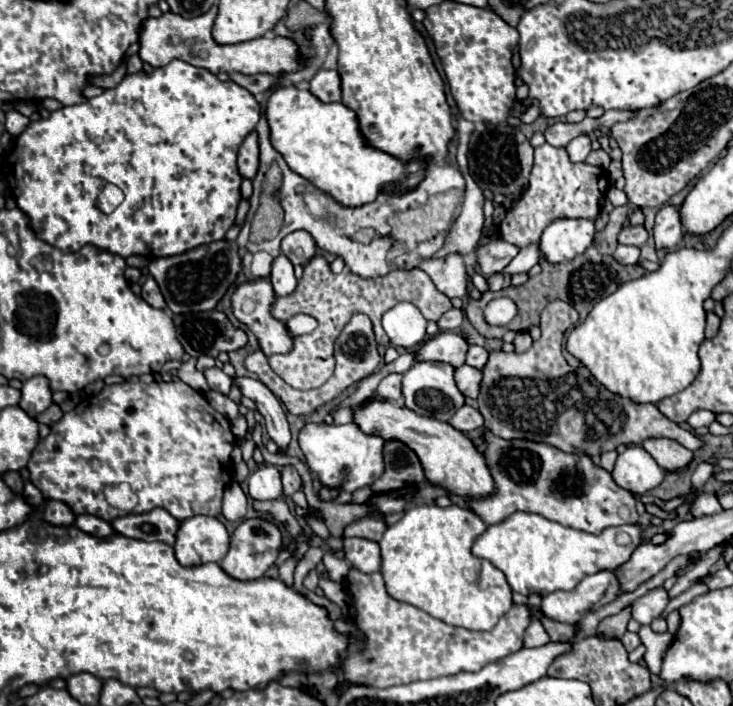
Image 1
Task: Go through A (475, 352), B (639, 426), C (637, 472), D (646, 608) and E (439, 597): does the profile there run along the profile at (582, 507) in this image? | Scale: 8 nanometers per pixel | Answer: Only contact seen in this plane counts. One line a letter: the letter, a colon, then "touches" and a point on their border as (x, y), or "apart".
A: apart
B: touches (536, 441)
C: touches (619, 485)
D: apart
E: touches (478, 516)

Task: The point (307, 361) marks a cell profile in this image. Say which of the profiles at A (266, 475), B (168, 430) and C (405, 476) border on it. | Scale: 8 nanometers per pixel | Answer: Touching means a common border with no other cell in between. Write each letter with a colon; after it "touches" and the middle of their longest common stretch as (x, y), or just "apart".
A: apart
B: apart
C: apart

